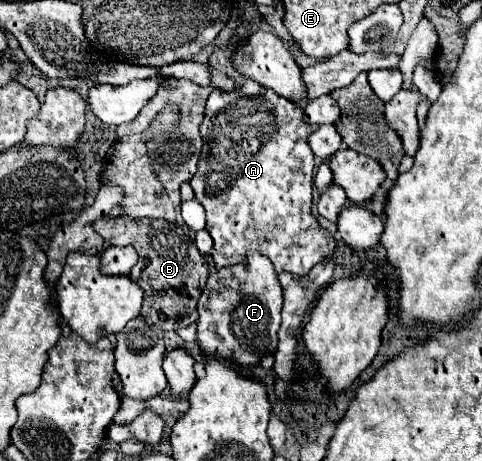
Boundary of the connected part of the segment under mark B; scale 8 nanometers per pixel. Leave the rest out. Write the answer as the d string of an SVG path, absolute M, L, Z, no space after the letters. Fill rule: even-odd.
M117 216L99 218L93 224L93 230L109 244L131 244L139 252L139 262L129 272L129 276L145 290L141 316L147 320L147 324L163 332L177 332L179 328L199 320L197 302L209 278L209 264L195 248L195 242L185 228L167 224L165 220L127 220L125 216Z

